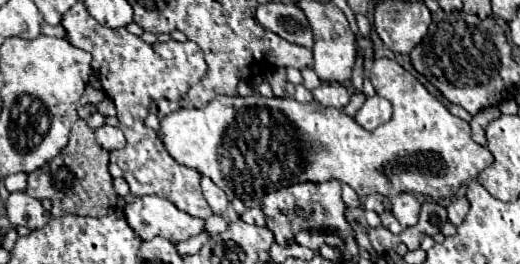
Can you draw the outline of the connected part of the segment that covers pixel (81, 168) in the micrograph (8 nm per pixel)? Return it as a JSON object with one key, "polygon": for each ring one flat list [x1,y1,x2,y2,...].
{"polygon":[[77,120,71,128,69,144,49,164,29,174,25,192,37,200,49,198,53,202,51,208,53,216,63,216,63,214,105,216,113,212,117,206,117,192,113,190,111,184,113,178,107,166,109,166,109,152,95,142,95,134,87,126,87,122]]}

